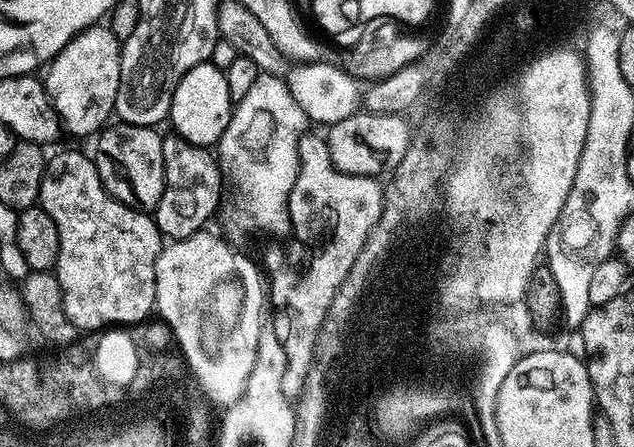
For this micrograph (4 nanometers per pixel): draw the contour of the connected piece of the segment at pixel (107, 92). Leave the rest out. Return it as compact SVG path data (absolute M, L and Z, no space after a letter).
M108 26L84 29L50 61L45 69L44 87L65 131L67 128L74 136L93 137L114 116L121 61L122 44Z

